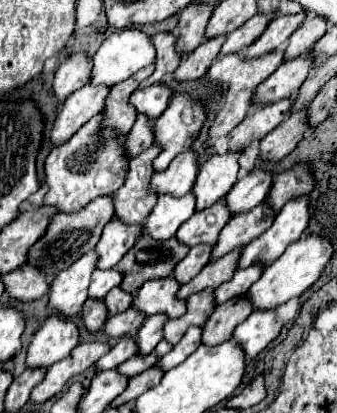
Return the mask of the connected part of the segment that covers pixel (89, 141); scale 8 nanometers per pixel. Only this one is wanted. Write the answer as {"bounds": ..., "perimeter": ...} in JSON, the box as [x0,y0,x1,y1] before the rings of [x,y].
{"bounds":[43,113,127,213],"perimeter":[[[101,113],[87,121],[67,143],[53,147],[45,159],[45,185],[49,187],[43,205],[63,213],[73,213],[85,207],[95,197],[115,193],[127,175],[127,159],[121,147],[123,139],[113,137],[111,129],[103,129]]]}

